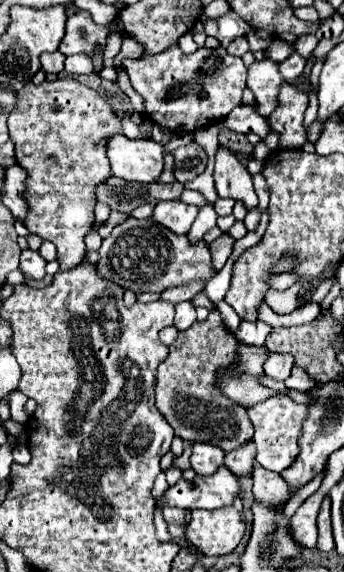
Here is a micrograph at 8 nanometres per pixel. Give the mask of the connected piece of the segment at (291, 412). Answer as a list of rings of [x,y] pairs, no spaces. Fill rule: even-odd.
[[[274,396],[249,408],[249,418],[255,426],[253,442],[257,446],[257,462],[271,472],[281,472],[289,468],[299,454],[299,436],[301,436],[303,422],[307,418],[307,406],[285,399],[285,396]]]

